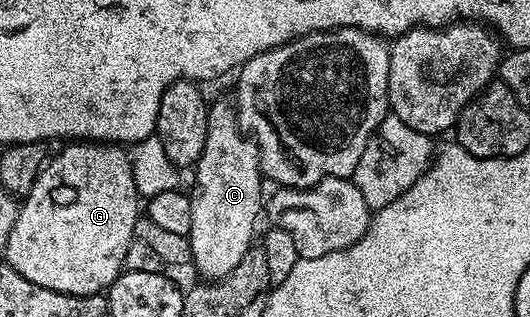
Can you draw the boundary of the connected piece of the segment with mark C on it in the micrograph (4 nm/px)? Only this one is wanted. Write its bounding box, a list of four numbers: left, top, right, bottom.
[189,99,263,281]

